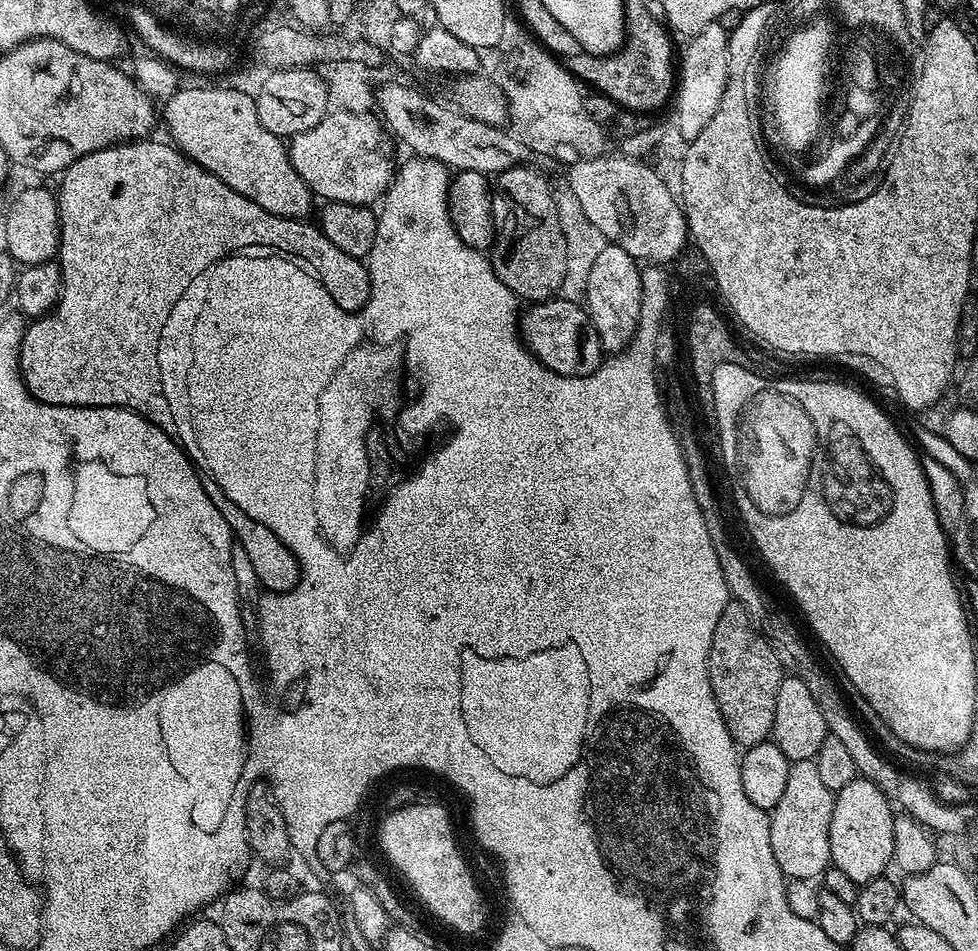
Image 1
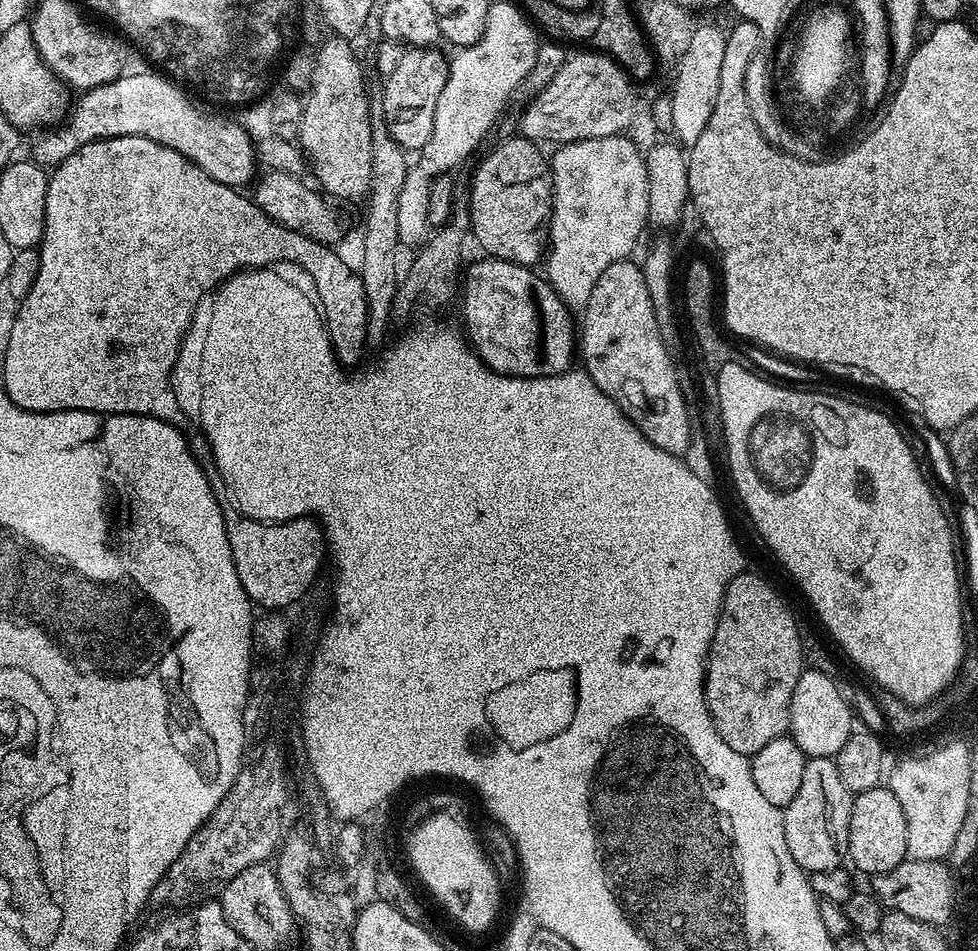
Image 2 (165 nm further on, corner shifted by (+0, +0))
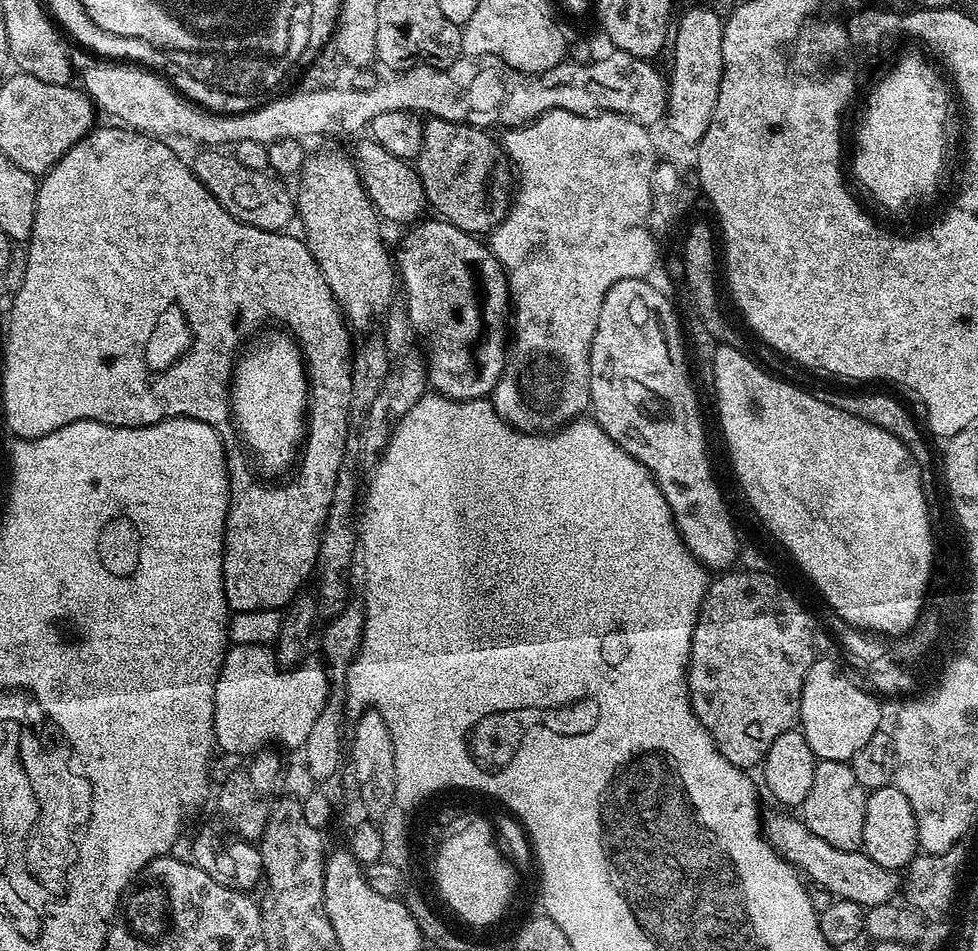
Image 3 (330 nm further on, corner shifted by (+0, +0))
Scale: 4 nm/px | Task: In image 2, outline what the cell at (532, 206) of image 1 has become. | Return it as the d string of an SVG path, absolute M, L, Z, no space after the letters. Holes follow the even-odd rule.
M516 134L499 141L493 152L480 160L472 176L472 193L466 197L468 212L472 216L471 235L485 248L489 257L525 266L541 263L548 243L548 222L552 218L552 166L547 155L540 153L541 145Z

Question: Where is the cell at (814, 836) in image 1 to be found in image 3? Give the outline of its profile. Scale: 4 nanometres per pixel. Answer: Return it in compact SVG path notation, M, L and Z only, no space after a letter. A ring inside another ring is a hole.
M822 760L814 770L814 786L806 794L802 805L804 825L822 842L838 846L838 850L859 852L862 848L862 822L866 822L868 792L854 778L851 763L842 760Z

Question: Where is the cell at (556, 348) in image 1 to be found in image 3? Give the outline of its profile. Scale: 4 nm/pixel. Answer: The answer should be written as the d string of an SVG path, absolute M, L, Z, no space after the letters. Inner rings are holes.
M439 218L421 219L419 222L413 223L407 229L408 232L404 236L404 241L400 244L400 253L397 251L394 256L394 263L398 269L398 284L402 289L402 295L406 306L408 307L408 321L412 325L413 333L417 337L424 339L424 348L428 351L426 355L426 367L428 370L429 385L439 395L444 396L448 400L482 400L492 395L492 389L495 388L498 378L504 373L504 365L506 363L506 341L510 336L510 297L508 294L508 279L504 273L504 268L498 262L496 255L492 253L491 247L487 243L484 244L483 239L477 238L471 232L463 232L458 230L458 226L449 224L447 220Z

